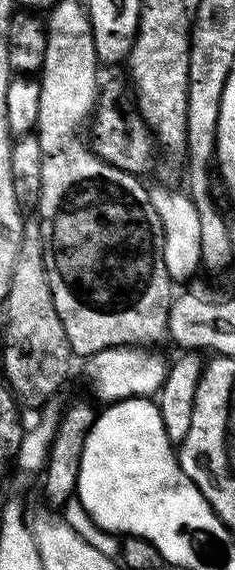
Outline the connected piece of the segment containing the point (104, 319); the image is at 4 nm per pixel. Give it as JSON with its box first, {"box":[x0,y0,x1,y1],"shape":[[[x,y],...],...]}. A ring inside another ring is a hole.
{"box":[47,276,170,358],"shape":[[[59,276],[47,278],[47,281],[53,294],[53,306],[57,306],[61,326],[65,326],[69,346],[76,357],[88,358],[94,352],[105,350],[107,347],[153,346],[156,340],[164,339],[168,335],[167,318],[170,306],[153,306],[153,302],[161,302],[161,300],[145,298],[145,302],[141,302],[139,306],[135,306],[129,312],[113,310],[115,306],[99,306],[99,312],[97,312],[91,306],[79,306],[73,294],[65,290]]]}

